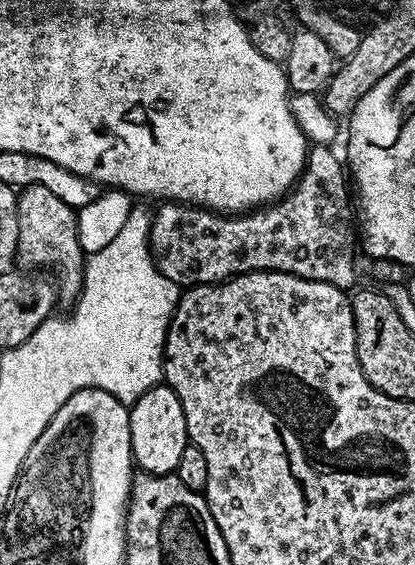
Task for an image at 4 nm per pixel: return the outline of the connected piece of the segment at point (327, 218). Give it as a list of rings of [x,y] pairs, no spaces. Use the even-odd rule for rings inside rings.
[[[330,145],[311,146],[306,169],[290,194],[249,213],[227,215],[207,211],[205,207],[163,202],[154,212],[150,231],[150,249],[160,273],[178,283],[182,289],[199,287],[202,283],[225,283],[236,275],[247,275],[253,271],[283,271],[312,281],[324,281],[333,287],[353,288],[358,279],[358,267],[354,264],[356,211],[352,206],[352,187],[348,182],[347,168],[340,155],[338,160],[334,149]]]

